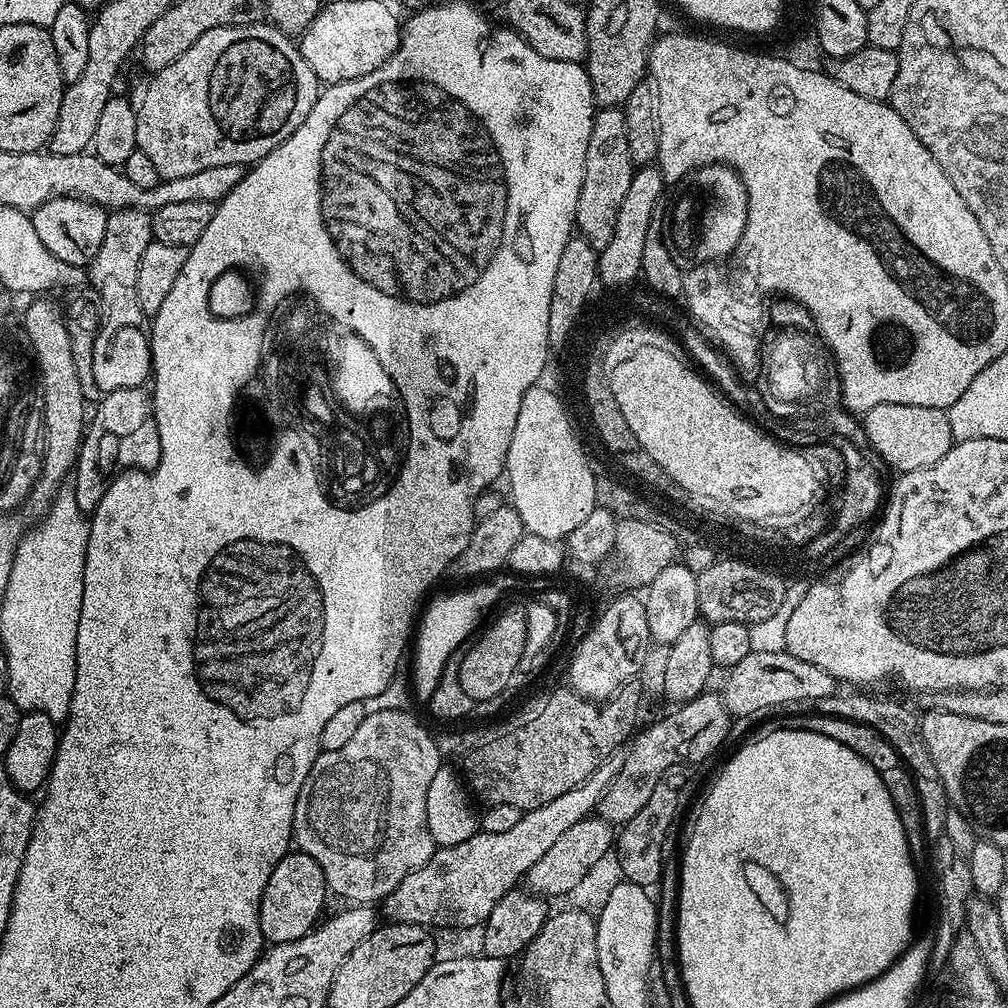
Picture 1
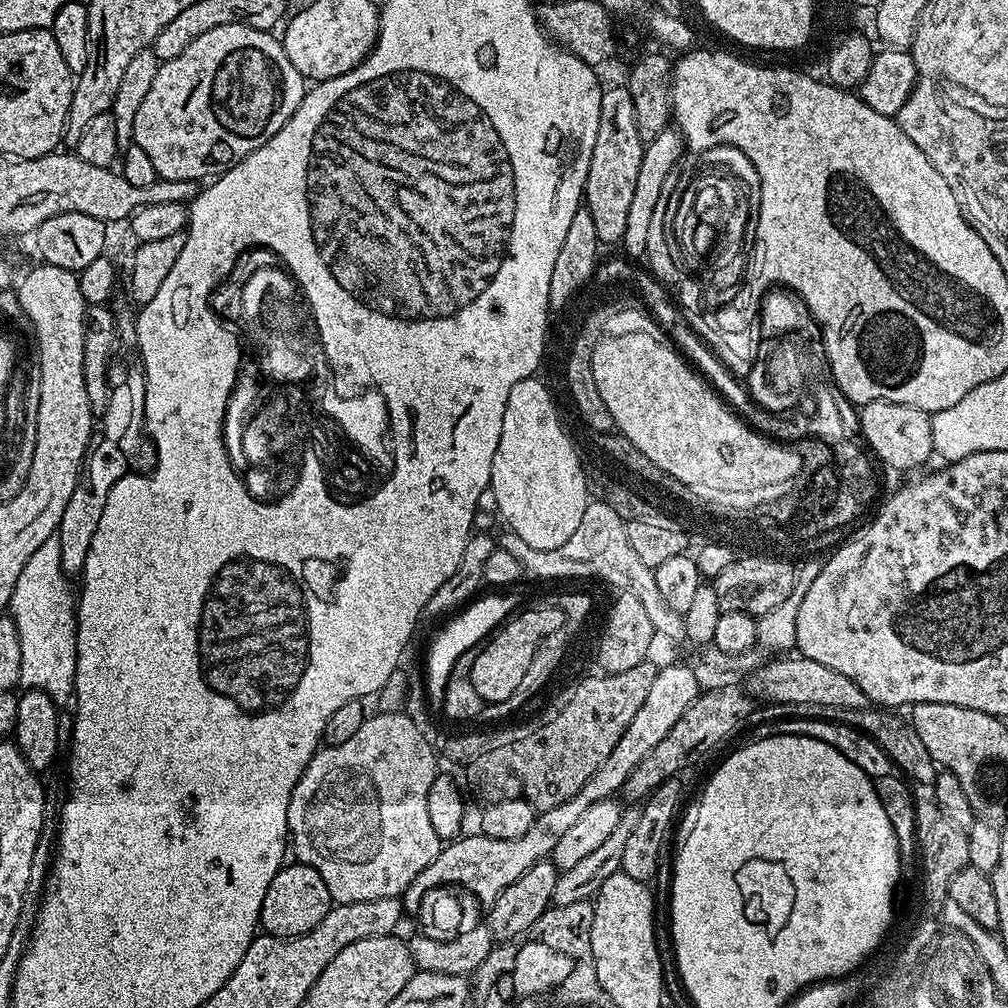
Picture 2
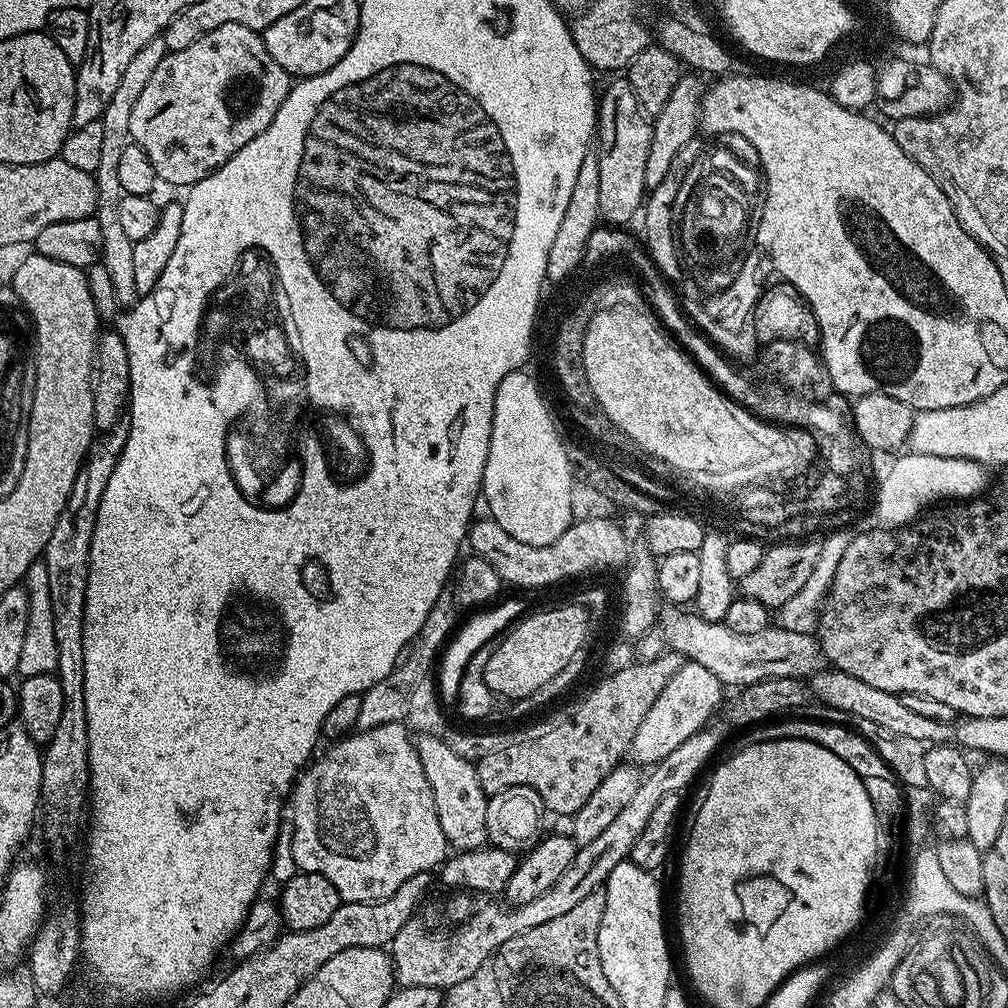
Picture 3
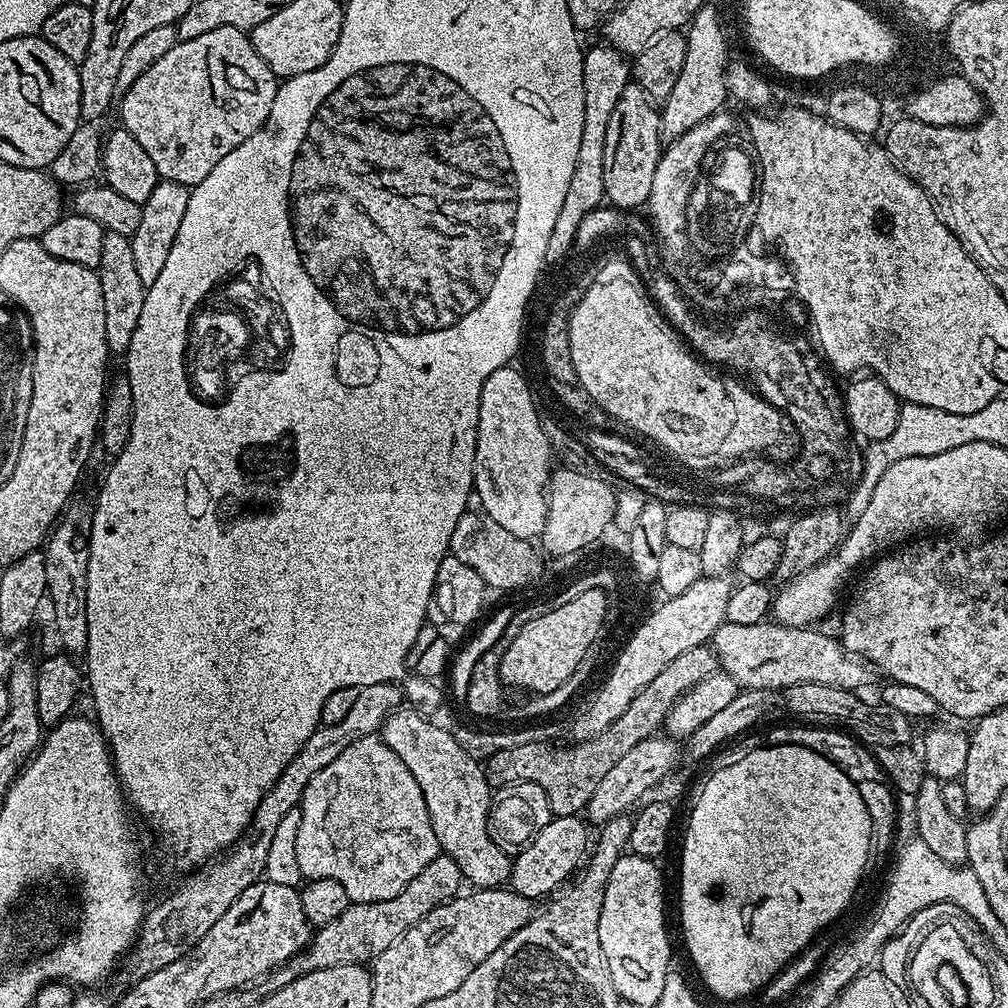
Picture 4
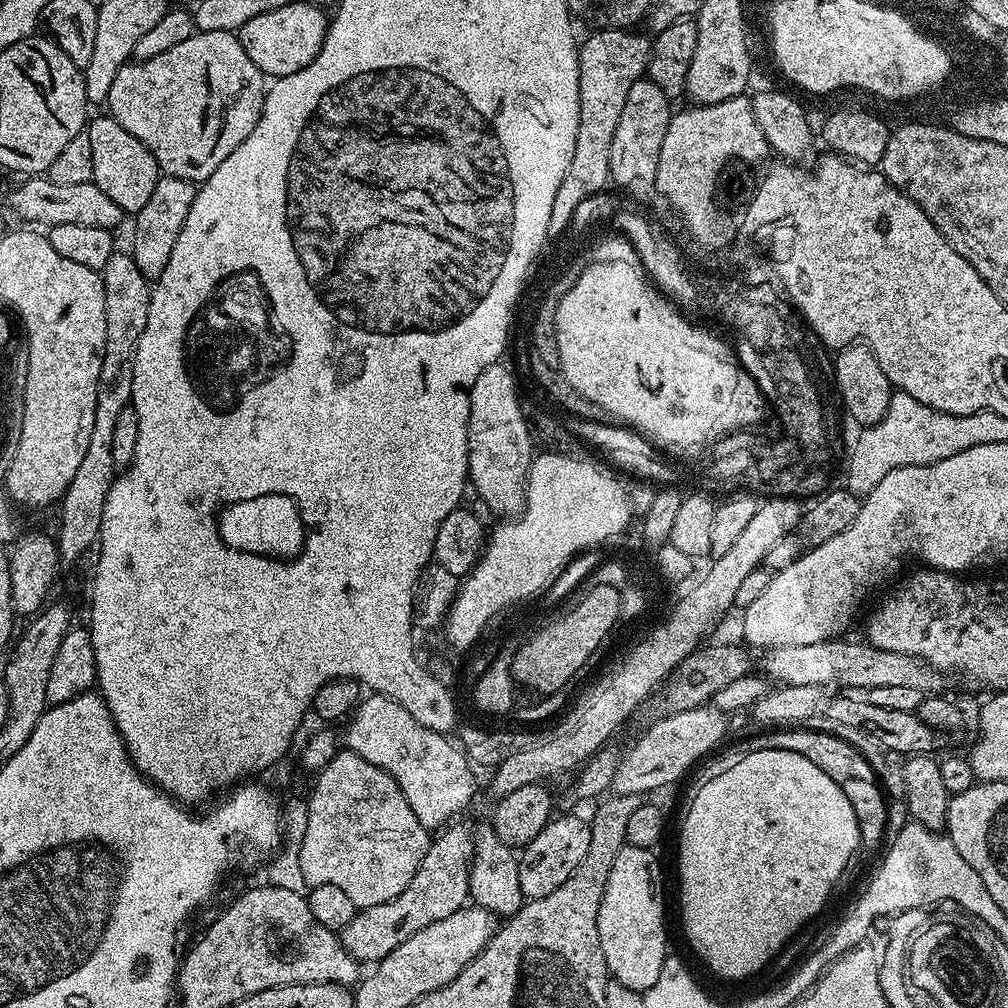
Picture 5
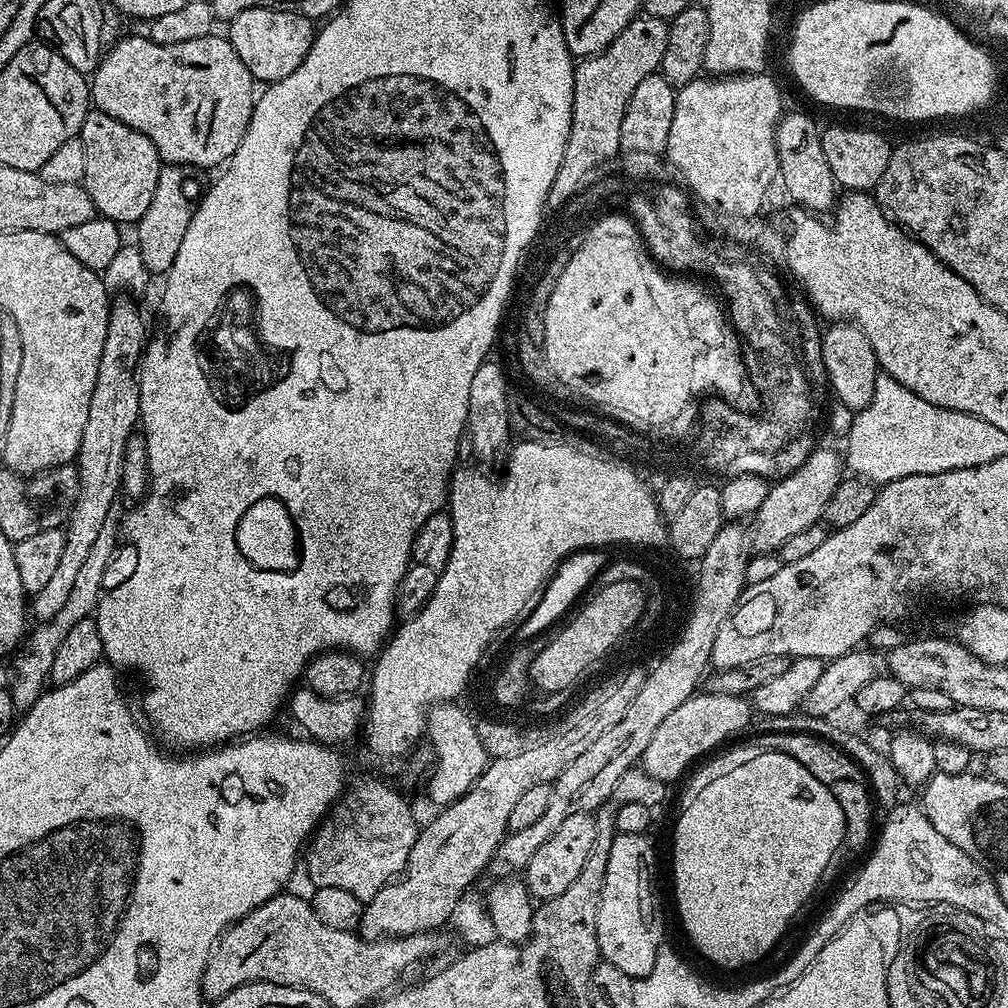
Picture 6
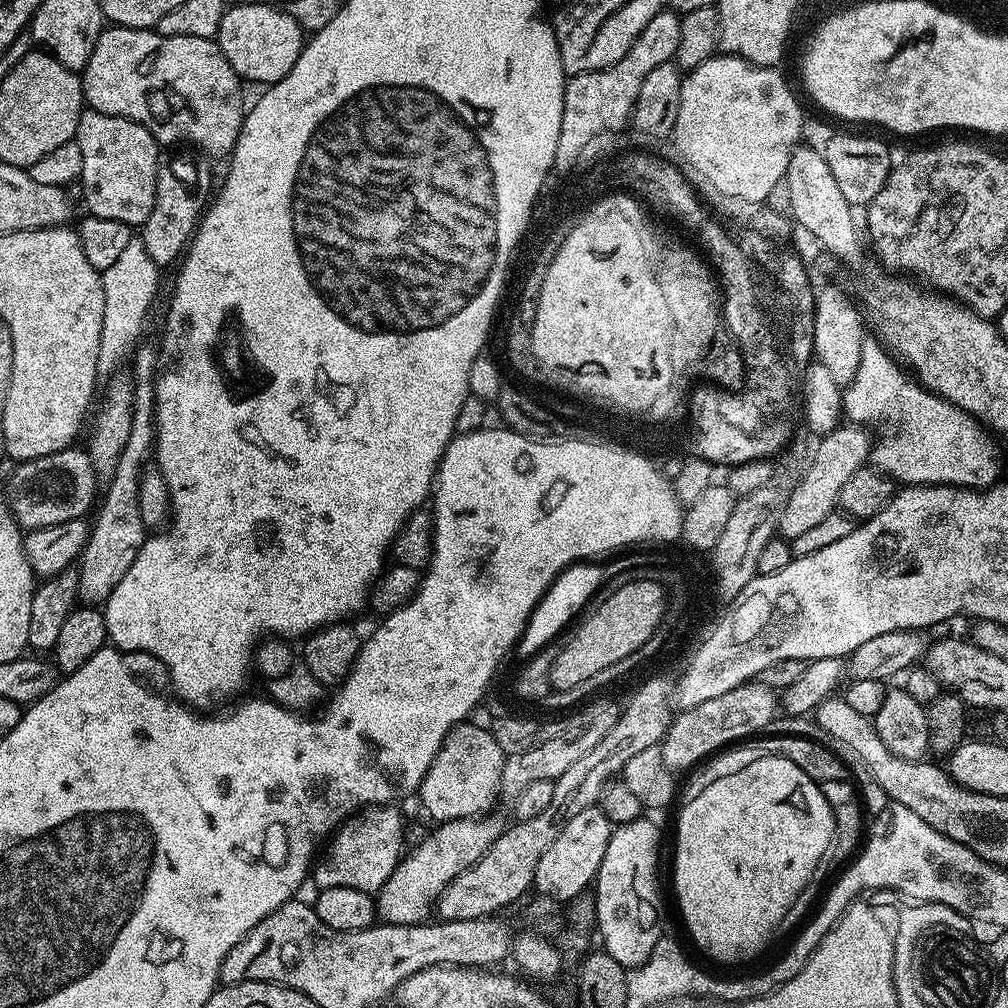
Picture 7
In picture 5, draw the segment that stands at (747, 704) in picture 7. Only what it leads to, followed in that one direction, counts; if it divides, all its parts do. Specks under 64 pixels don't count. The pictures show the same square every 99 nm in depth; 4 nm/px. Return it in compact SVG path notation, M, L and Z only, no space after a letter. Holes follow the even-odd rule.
M715 706L691 708L653 719L653 724L633 742L632 749L620 756L620 765L616 767L611 791L617 796L644 796L682 779L684 771L695 760L703 761L713 751L711 748L723 738L724 731L728 728L724 720L727 720L725 713L718 711Z

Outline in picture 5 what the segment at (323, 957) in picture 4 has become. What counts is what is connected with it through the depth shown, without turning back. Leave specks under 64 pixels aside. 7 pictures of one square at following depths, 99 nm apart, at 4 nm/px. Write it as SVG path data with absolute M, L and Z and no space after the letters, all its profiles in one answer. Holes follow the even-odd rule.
M449 823L431 837L414 878L410 878L410 886L406 886L398 898L357 910L354 918L350 918L350 926L338 934L344 948L361 965L375 965L386 958L390 950L398 950L398 946L402 946L410 934L418 934L418 930L447 918L469 903L470 866L476 842L473 829L460 823Z

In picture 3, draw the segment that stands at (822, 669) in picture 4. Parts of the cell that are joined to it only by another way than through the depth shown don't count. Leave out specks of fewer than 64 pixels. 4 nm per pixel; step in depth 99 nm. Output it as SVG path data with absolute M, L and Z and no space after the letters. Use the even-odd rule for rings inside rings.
M695 611L672 612L669 616L661 615L658 620L658 628L662 633L662 640L671 651L677 652L684 657L685 661L693 660L698 666L706 666L714 678L718 678L725 686L743 686L762 682L763 680L777 680L778 678L811 678L821 671L822 653L820 642L815 635L806 633L795 633L779 626L770 626L759 634L734 634L723 622L718 620L703 620L696 615Z

